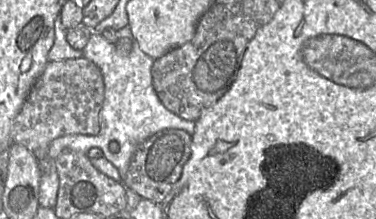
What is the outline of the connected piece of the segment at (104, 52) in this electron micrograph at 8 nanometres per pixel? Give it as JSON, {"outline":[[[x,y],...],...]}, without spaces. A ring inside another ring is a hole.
{"outline":[[[92,32],[82,53],[82,57],[100,69],[104,79],[104,101],[99,114],[100,131],[97,135],[68,134],[56,138],[48,148],[48,158],[54,160],[64,150],[86,155],[91,148],[98,147],[103,157],[118,169],[122,180],[137,147],[151,135],[170,128],[185,130],[190,135],[194,133],[195,121],[185,120],[172,113],[159,100],[152,82],[154,59],[140,49],[134,37],[121,37],[116,43],[111,43],[101,33]],[[113,141],[120,147],[116,152],[109,148]]]}

